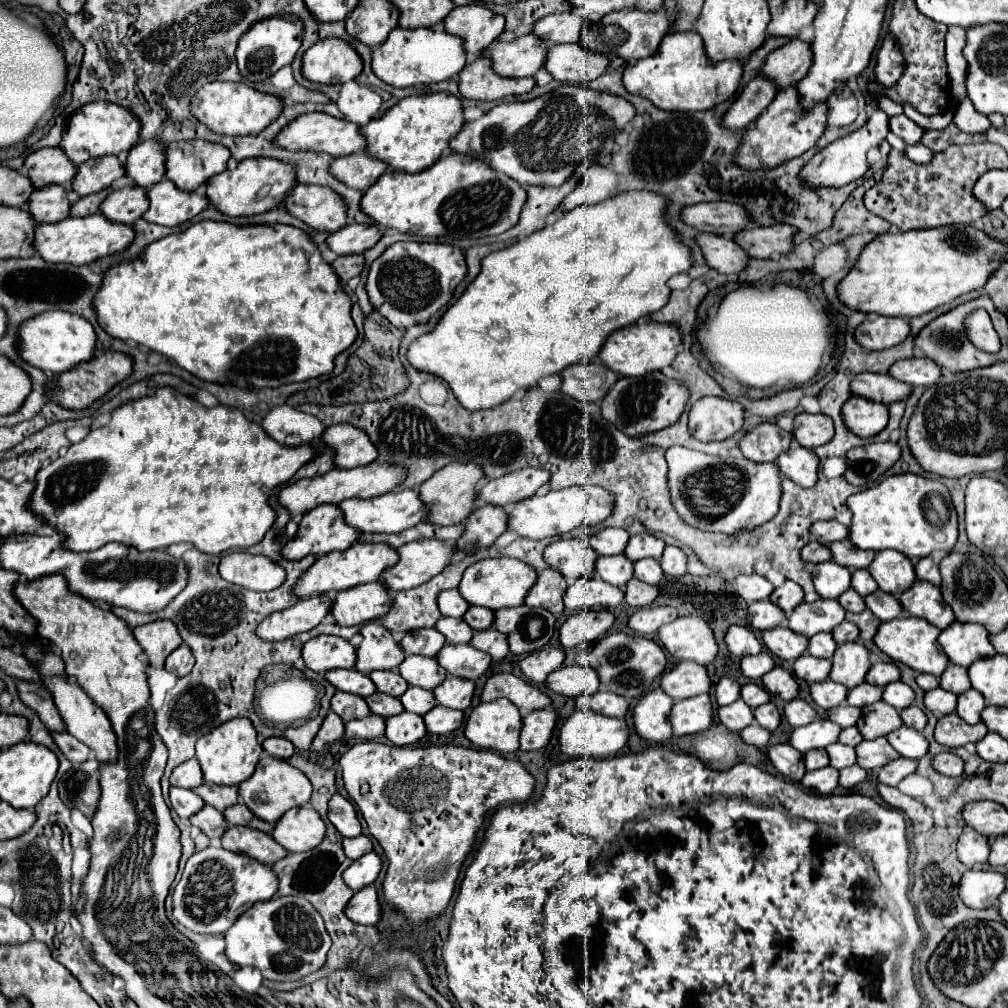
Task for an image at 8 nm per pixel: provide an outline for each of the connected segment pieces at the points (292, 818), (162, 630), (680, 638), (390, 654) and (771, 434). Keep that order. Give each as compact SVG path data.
M304 806L286 812L276 822L272 838L290 854L298 854L316 848L316 844L320 844L320 840L324 838L324 832L326 824L318 816L318 812L312 810L310 806Z
M156 620L140 628L136 626L134 636L144 648L152 668L164 668L164 660L168 658L168 654L182 644L180 634L170 620Z
M684 616L658 630L660 642L676 660L694 660L698 664L710 664L718 654L714 632L704 618Z
M368 622L360 628L362 642L356 648L356 670L362 674L374 672L374 670L392 670L402 664L406 658L404 652L400 652L398 642L392 638L392 634L376 622Z
M758 424L744 434L744 438L738 442L738 448L742 450L744 458L762 464L774 462L780 452L788 450L790 442L792 434L778 428L776 424Z

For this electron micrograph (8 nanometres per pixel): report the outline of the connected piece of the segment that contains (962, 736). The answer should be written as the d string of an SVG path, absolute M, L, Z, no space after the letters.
M948 714L948 716L942 716L938 718L938 724L936 724L936 730L934 730L934 738L938 744L944 744L944 746L950 746L950 748L960 748L968 742L978 742L984 738L988 730L984 728L984 724L964 724L964 720L960 720L960 716L956 714Z

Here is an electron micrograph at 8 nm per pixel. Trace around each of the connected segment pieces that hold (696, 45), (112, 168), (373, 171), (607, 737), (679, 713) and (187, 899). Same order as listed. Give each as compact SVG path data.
M670 32L664 36L660 48L652 56L626 64L622 84L630 94L650 100L656 108L672 112L696 112L710 110L716 104L732 98L738 90L740 78L742 64L736 64L736 60L708 60L696 32Z
M116 156L92 158L78 166L78 174L72 180L72 190L78 192L78 196L96 194L108 188L120 176L124 176L124 164Z
M362 152L344 158L334 158L330 164L330 174L336 180L344 182L348 188L366 190L386 172L386 168L386 164L380 164L380 160L372 160Z
M576 710L570 718L564 720L562 728L560 728L560 750L562 754L570 756L570 758L580 758L580 756L590 756L590 758L608 758L618 754L628 740L628 726L624 720L618 718L608 718L608 716L600 716L596 712L584 712L584 710Z
M700 694L688 700L680 700L674 704L670 712L672 732L674 736L688 736L696 732L704 732L712 724L712 704L708 694Z
M208 846L196 852L182 872L180 882L174 888L174 918L200 934L226 932L242 910L256 902L266 902L278 892L278 878L266 864L256 864L248 856L236 856L236 852L224 852L224 848Z

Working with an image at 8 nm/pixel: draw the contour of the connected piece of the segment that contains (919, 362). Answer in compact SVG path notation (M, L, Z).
M918 356L918 358L898 360L896 364L890 366L888 374L910 386L932 386L940 378L940 368L936 368L932 360Z

